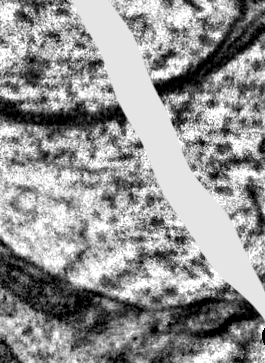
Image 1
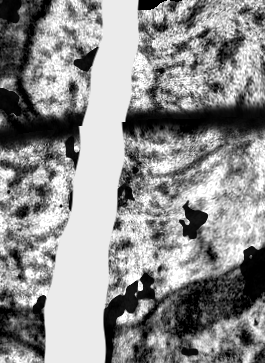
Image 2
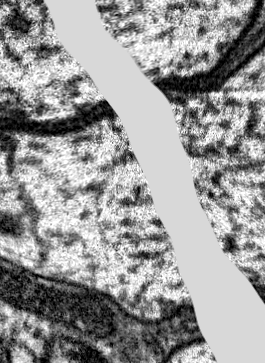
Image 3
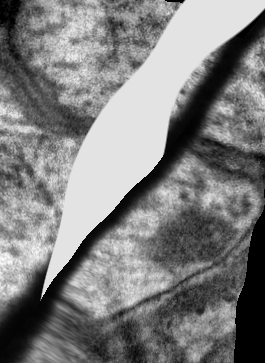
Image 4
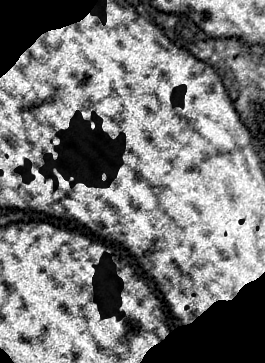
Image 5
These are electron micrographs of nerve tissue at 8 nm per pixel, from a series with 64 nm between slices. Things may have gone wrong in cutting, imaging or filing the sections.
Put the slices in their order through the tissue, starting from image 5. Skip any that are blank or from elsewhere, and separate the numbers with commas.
5, 1, 2, 3, 4

